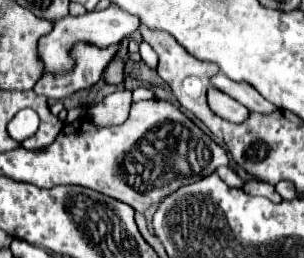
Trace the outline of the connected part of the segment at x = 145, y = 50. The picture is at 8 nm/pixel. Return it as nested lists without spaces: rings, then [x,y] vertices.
[[[140,43],[140,57],[142,57],[142,61],[148,65],[148,67],[152,67],[152,69],[156,69],[156,63],[158,63],[158,55],[154,53],[154,49],[148,45],[148,43]]]

